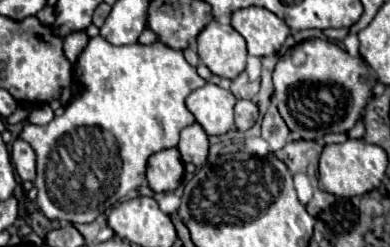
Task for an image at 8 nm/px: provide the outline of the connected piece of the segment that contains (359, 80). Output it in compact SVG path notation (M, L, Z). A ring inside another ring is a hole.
M311 38L293 46L273 72L275 100L293 140L319 140L329 132L349 132L371 98L371 72L363 58L351 56L331 40Z

